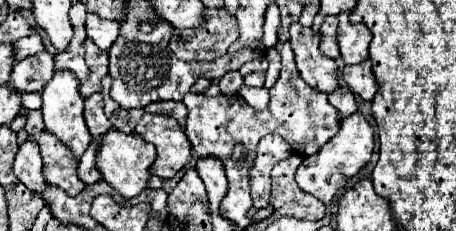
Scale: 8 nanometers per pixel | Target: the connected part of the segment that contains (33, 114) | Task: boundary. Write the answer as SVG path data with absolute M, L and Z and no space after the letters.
M21 109L21 113L27 119L25 131L29 133L29 139L37 141L37 145L41 147L45 181L69 195L77 195L85 185L77 177L77 161L73 159L73 153L45 129L39 109Z

